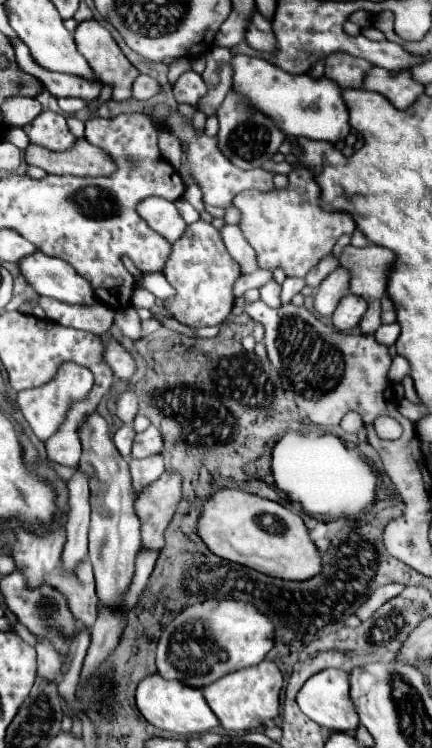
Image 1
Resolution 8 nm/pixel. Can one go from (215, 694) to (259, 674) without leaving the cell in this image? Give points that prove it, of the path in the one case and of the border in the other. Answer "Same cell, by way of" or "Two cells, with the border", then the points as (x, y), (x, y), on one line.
Same cell, by way of (240, 692)

